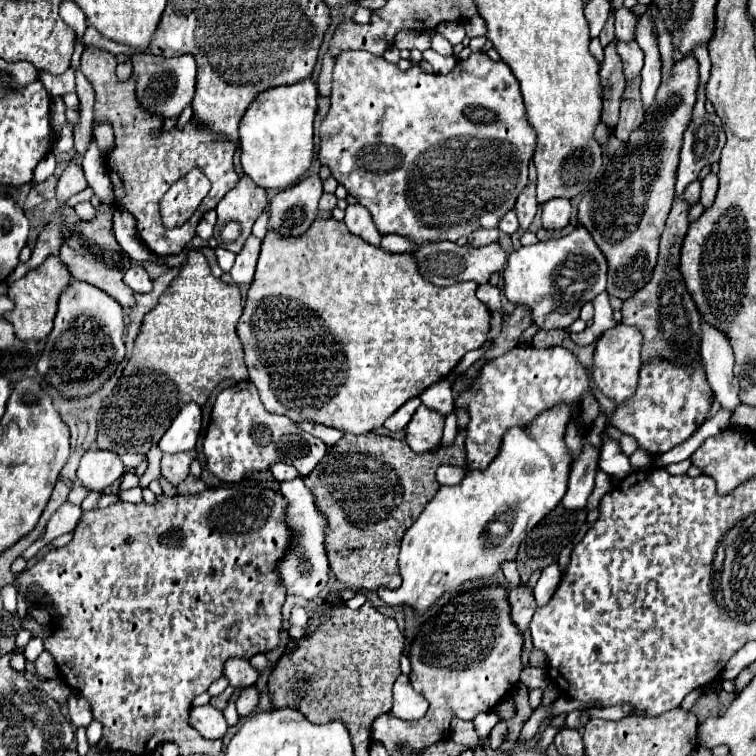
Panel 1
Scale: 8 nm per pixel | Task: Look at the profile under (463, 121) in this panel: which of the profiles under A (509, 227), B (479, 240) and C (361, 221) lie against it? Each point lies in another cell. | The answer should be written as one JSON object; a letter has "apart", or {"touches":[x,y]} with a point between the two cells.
{"A":{"touches":[503,216]},"B":{"touches":[480,229]},"C":{"touches":[371,217]}}

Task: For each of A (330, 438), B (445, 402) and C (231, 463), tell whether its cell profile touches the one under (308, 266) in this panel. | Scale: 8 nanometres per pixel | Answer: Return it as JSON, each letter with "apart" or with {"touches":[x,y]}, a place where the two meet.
{"A":{"touches":[334,427]},"B":{"touches":[431,385]},"C":{"touches":[265,408]}}

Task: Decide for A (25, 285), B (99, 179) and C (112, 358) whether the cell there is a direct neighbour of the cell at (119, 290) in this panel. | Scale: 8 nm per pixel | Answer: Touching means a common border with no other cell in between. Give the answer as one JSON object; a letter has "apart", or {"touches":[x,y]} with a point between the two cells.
{"A":{"touches":[66,266]},"B":{"touches":[108,205]},"C":{"touches":[103,291]}}

